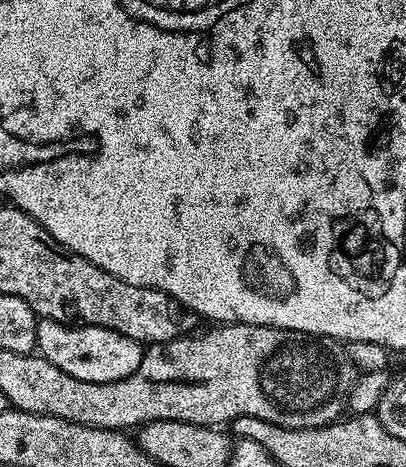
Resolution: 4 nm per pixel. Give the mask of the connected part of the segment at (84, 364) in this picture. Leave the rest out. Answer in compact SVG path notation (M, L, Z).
M45 319L39 320L38 323L36 349L48 363L60 367L60 371L76 379L84 379L88 383L112 383L116 379L132 375L132 371L140 367L144 352L141 341L133 341L128 339L128 335L120 335L111 329Z

